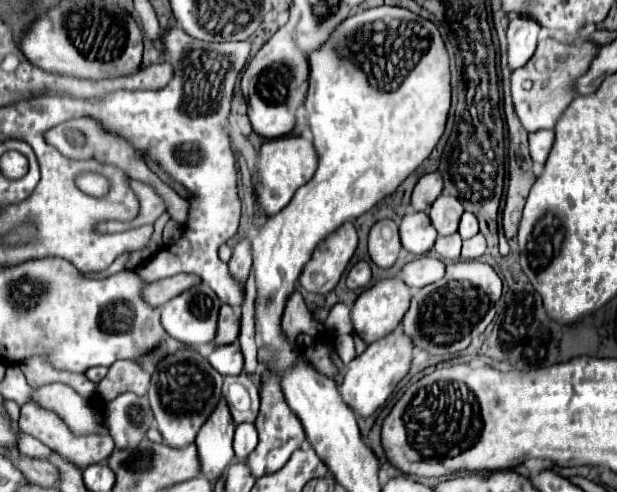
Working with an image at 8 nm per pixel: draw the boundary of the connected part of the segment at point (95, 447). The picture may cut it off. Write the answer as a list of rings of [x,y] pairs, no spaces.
[[[26,404],[22,406],[20,410],[20,430],[38,438],[42,444],[46,444],[52,452],[56,452],[58,456],[66,458],[68,462],[74,462],[74,466],[80,466],[80,470],[84,470],[86,466],[92,466],[92,464],[98,464],[98,462],[104,462],[112,450],[114,450],[114,440],[110,436],[74,436],[68,426],[54,414],[54,412],[48,412],[48,410],[42,410],[38,408],[36,404]]]

